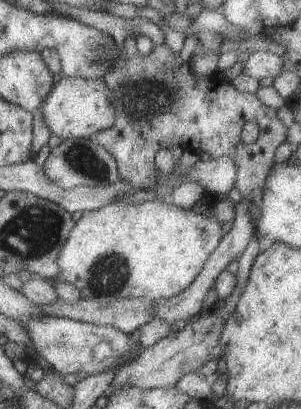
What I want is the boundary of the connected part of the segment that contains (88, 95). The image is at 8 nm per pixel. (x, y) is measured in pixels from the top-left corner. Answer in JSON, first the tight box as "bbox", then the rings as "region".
{"bbox":[40,77,114,140],"region":[[[61,77],[57,83],[52,85],[40,110],[50,133],[60,137],[61,140],[93,139],[97,132],[110,128],[114,122],[112,93],[103,79]]]}

